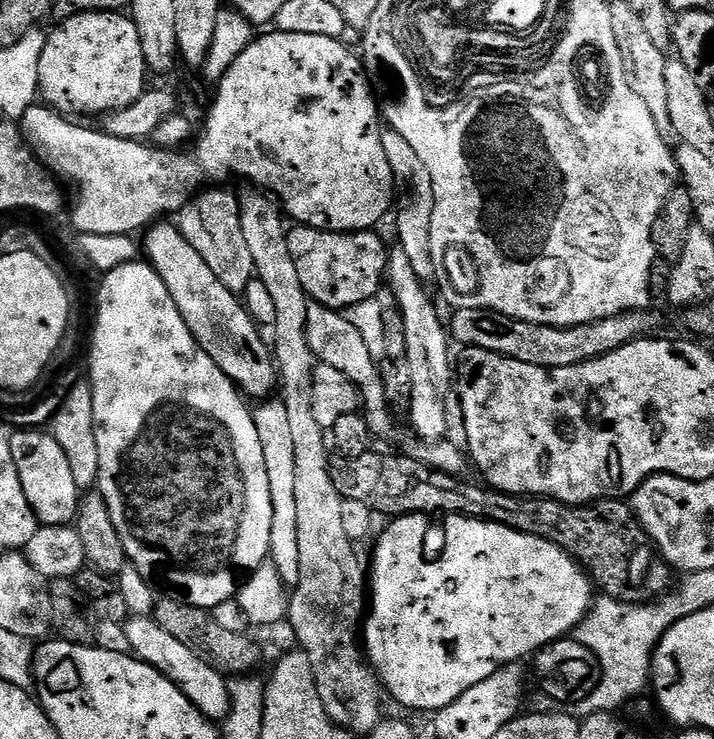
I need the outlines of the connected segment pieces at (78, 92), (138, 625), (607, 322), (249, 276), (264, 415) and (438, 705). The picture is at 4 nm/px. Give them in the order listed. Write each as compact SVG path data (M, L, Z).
M114 12L82 14L63 21L53 32L49 31L47 37L48 41L42 50L42 62L38 62L39 95L57 112L72 118L96 115L99 117L138 102L138 98L146 91L146 65L142 42L138 38L136 23L127 15Z
M132 616L129 621L124 624L124 630L126 638L130 638L131 655L135 656L137 660L154 666L163 676L170 678L170 682L174 682L178 686L178 690L182 690L182 694L186 694L186 698L190 698L190 702L203 716L207 716L213 722L223 721L224 717L228 715L230 706L228 680L224 673L214 670L209 664L202 662L202 658L198 658L198 654L194 654L194 650L190 650L190 646L182 646L182 642L178 642L172 635L166 634L166 630L162 630L162 626L158 626L155 618Z
M455 309L451 314L453 316L452 324L450 320L450 336L455 343L457 340L460 346L486 350L490 354L498 354L514 362L526 362L526 366L543 368L565 368L596 360L599 356L610 354L632 340L639 340L655 333L652 331L656 328L656 316L652 310L623 312L573 328L526 322L490 309Z
M235 191L216 192L212 200L189 199L188 205L178 213L178 227L202 259L206 266L214 270L218 282L226 286L226 290L244 294L250 282L255 277L256 267L250 249L246 246L246 238L242 238L242 218L240 217L240 202Z
M268 398L254 408L258 426L258 442L262 442L262 458L266 462L266 478L270 481L270 502L274 506L274 522L270 526L270 564L285 585L298 582L298 509L294 498L294 441L283 399Z
M459 514L449 515L445 519L448 521L444 524L444 553L437 560L427 560L424 557L424 543L428 540L428 520L427 515L397 516L389 523L392 525L381 534L380 541L376 544L376 553L372 556L372 568L370 564L370 607L362 625L362 643L368 662L380 677L383 691L387 695L389 692L404 708L435 714L450 706L455 699L461 698L472 686L485 682L486 678L490 678L498 669L516 661L523 661L523 656L531 657L554 641L563 640L569 634L575 633L592 606L594 585L576 560L558 546L554 546L554 542L546 542L534 534L522 534L518 530L498 526L489 520L471 520Z

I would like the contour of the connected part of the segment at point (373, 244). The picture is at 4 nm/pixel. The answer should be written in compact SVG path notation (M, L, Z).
M296 226L289 231L290 258L294 258L294 267L298 270L298 279L302 281L302 290L309 301L327 308L343 310L358 306L358 302L375 300L381 288L386 284L389 249L384 249L384 240L379 231L366 232L327 232L321 228Z

